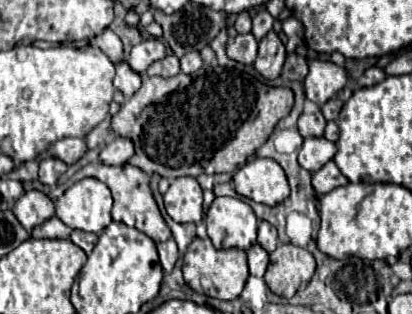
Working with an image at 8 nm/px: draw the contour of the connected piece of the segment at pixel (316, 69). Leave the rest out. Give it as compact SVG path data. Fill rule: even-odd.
M308 60L308 68L310 72L304 80L304 88L306 88L306 96L316 104L324 104L326 100L330 100L348 82L346 70L330 60L328 62Z

